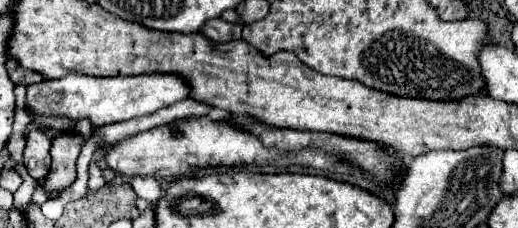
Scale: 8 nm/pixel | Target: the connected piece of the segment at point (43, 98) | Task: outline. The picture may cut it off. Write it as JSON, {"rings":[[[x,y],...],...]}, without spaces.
{"rings":[[[67,74],[57,80],[43,80],[27,88],[27,106],[35,114],[67,116],[73,120],[89,118],[94,128],[123,122],[157,112],[179,100],[189,98],[189,84],[179,74],[141,74],[123,78],[95,78]]]}

